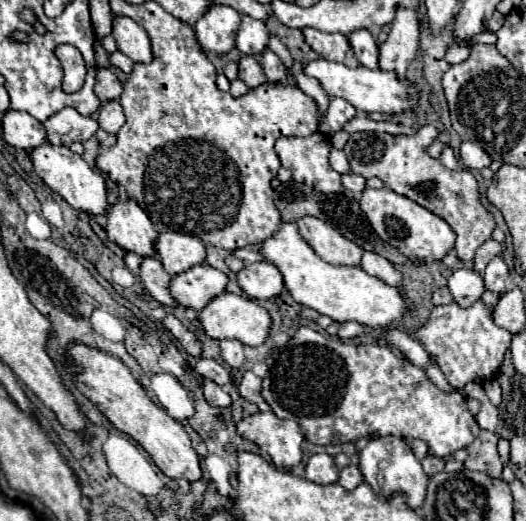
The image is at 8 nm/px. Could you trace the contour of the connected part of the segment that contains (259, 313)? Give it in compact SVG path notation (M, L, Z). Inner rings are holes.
M221 293L213 297L201 311L199 311L199 323L207 337L213 339L237 339L243 345L261 345L271 329L271 317L267 309L263 309L259 303L247 297L239 297L233 293Z

